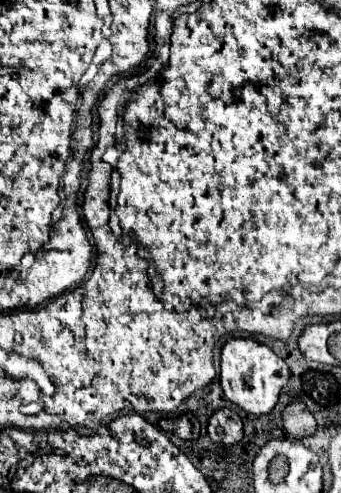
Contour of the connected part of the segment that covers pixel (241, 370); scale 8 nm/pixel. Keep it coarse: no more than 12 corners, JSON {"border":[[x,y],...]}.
{"border":[[228,339],[220,355],[226,399],[270,413],[288,365],[254,339]]}

